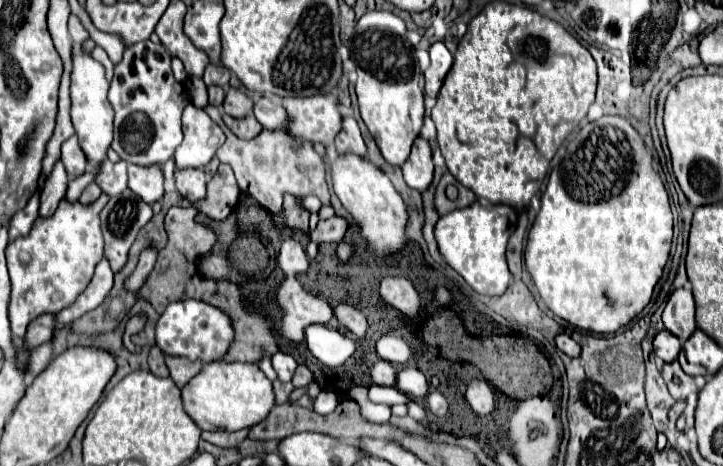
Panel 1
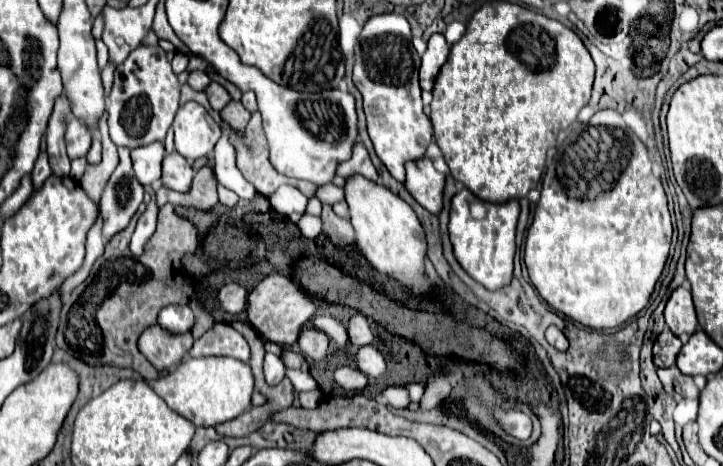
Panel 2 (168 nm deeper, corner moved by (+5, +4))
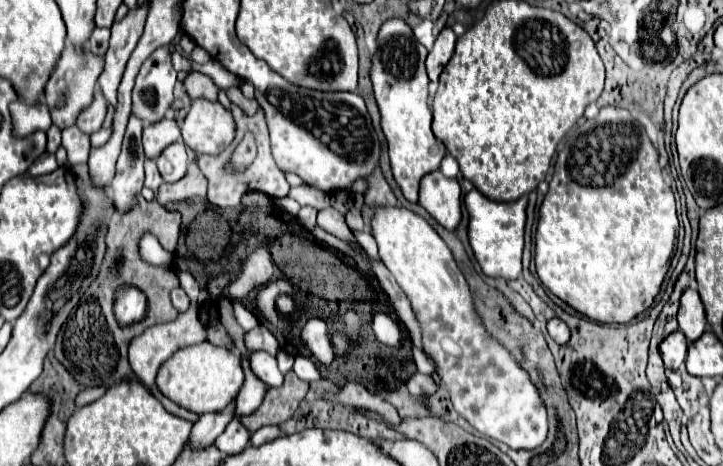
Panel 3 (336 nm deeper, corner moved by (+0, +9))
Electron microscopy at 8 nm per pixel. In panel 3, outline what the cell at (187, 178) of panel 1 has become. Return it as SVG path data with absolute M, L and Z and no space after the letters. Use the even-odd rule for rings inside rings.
M175 141L169 147L165 147L161 151L161 155L157 157L157 169L163 177L163 181L167 181L167 183L179 181L187 171L187 163L189 163L187 149L181 141Z

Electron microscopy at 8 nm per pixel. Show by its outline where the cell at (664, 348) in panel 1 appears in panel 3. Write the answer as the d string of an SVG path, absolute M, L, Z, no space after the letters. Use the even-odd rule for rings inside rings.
M675 331L661 343L661 355L665 361L665 367L669 369L679 369L685 363L687 357L687 339L681 331Z

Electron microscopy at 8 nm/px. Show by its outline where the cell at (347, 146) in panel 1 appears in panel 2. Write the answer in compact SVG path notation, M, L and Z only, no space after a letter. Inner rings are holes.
M356 142L354 148L352 148L352 156L350 160L344 160L338 164L336 168L336 174L338 176L352 176L352 174L362 174L362 176L368 176L372 180L378 180L378 172L374 168L374 164L370 162L370 156L368 156L368 150L364 148L362 142Z

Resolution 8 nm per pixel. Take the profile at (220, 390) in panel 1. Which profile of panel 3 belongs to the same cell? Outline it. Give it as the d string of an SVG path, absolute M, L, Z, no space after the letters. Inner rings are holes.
M203 341L197 345L183 347L181 351L175 351L159 367L155 383L157 383L157 389L179 407L185 407L197 415L203 415L209 411L221 411L239 393L243 385L243 369L237 353Z

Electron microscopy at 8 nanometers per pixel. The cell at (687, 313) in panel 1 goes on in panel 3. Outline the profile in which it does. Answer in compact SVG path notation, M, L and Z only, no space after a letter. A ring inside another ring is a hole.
M685 289L681 297L681 307L679 307L679 329L683 335L687 335L689 341L697 341L705 329L707 329L707 319L705 319L705 309L699 299L699 293L695 289Z

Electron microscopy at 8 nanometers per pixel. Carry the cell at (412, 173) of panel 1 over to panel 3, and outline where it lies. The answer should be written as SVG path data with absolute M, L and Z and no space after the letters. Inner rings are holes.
M441 171L425 175L419 191L419 205L445 229L455 231L461 223L461 189L457 179L447 179Z

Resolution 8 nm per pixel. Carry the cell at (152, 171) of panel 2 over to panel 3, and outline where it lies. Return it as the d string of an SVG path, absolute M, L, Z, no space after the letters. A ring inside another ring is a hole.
M163 117L157 123L151 123L143 129L143 147L145 147L145 155L151 159L157 159L157 155L171 145L173 141L181 139L181 127L175 119Z

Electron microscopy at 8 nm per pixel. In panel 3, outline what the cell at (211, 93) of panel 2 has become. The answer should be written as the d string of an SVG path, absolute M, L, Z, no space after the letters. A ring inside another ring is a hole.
M191 71L185 81L185 91L191 99L199 99L199 97L205 97L205 99L217 99L217 91L219 87L203 73L197 73L197 71Z

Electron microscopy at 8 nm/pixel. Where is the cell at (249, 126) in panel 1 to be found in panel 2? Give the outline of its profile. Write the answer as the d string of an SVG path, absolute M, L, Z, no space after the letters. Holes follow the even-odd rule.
M234 100L220 112L220 116L224 122L230 124L232 130L238 130L238 132L242 132L250 120L250 112L240 102L234 102Z

